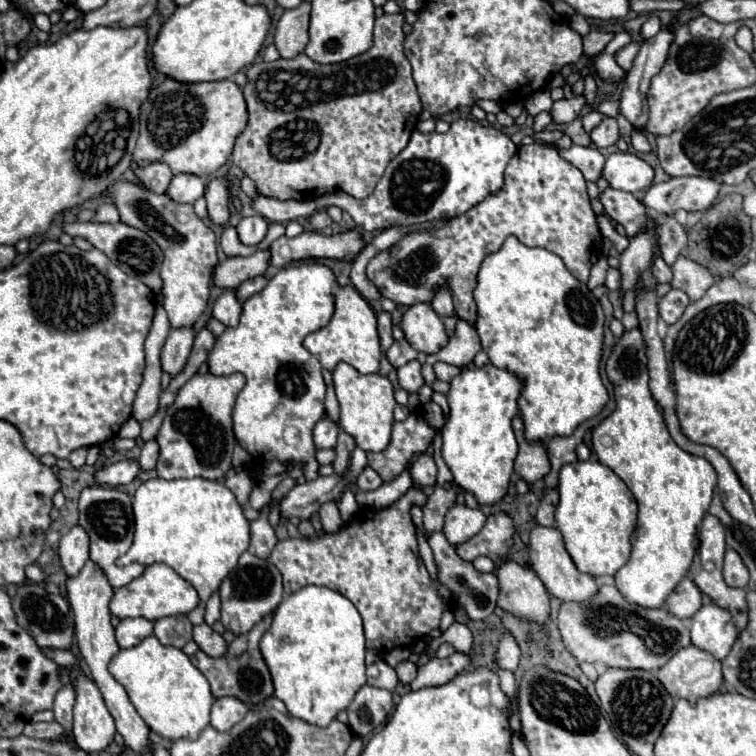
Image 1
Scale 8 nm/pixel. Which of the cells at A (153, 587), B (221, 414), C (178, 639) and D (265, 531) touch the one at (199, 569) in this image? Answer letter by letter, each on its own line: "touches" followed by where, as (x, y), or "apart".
A: touches (183, 579)
B: touches (189, 478)
C: touches (188, 620)
D: touches (249, 536)

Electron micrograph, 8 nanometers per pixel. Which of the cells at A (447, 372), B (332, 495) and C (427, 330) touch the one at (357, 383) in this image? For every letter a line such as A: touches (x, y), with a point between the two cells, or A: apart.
A: apart
B: touches (362, 449)
C: apart

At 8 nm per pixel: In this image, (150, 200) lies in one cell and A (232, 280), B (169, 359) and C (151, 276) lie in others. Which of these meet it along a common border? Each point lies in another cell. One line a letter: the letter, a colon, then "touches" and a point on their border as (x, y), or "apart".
A: touches (213, 272)
B: touches (182, 326)
C: touches (155, 243)

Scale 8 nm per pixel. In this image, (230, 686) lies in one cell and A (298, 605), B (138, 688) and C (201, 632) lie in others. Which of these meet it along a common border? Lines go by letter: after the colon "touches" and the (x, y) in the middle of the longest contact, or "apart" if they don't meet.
A: touches (263, 656)
B: touches (204, 676)
C: touches (211, 656)

